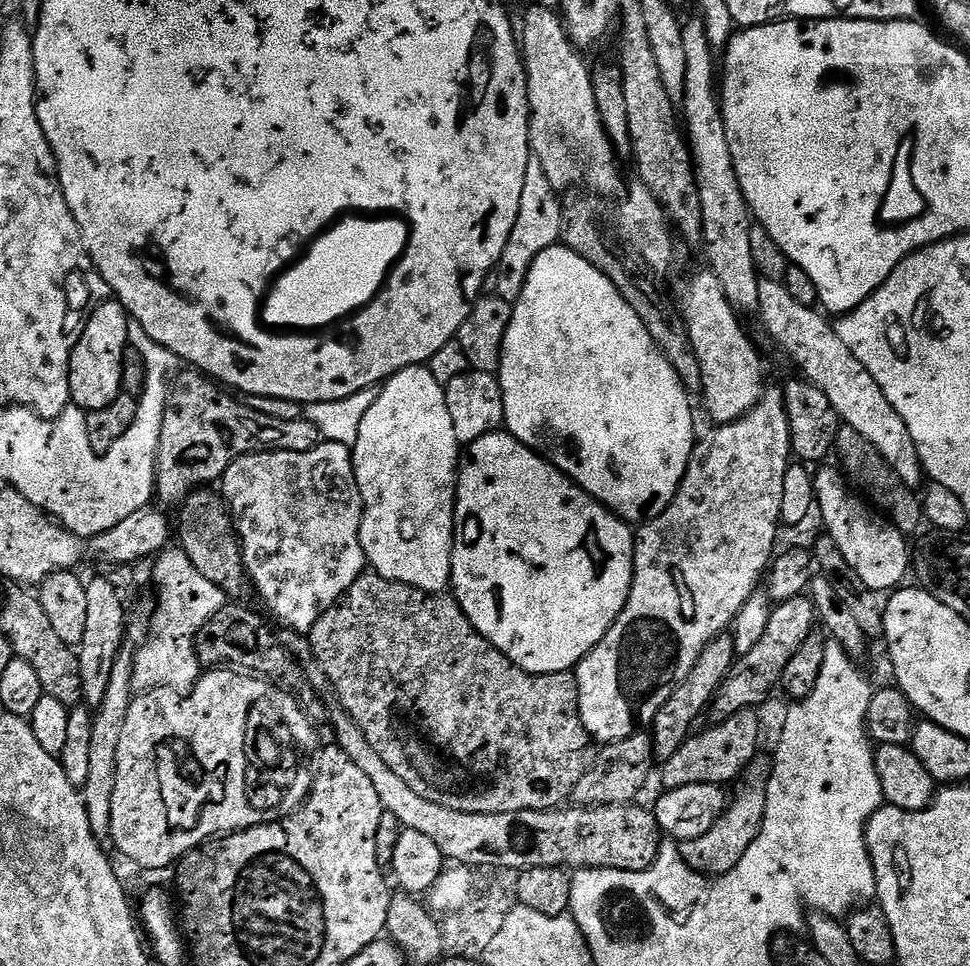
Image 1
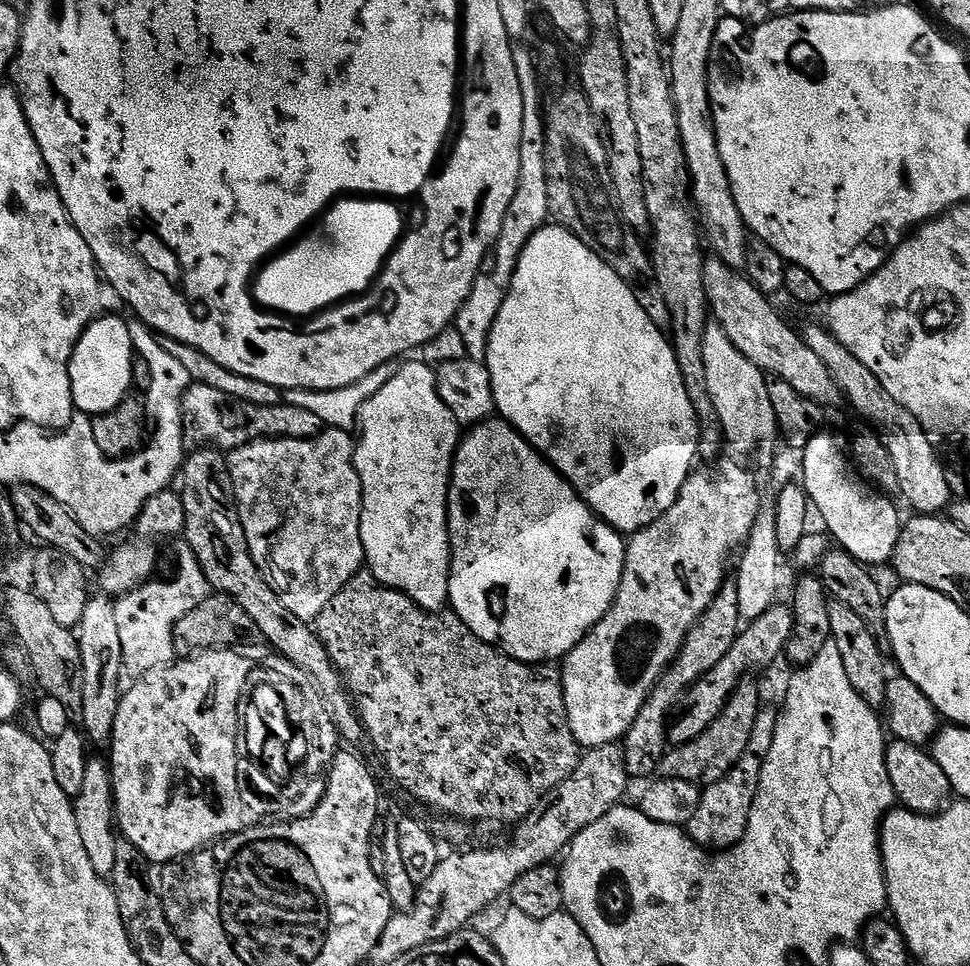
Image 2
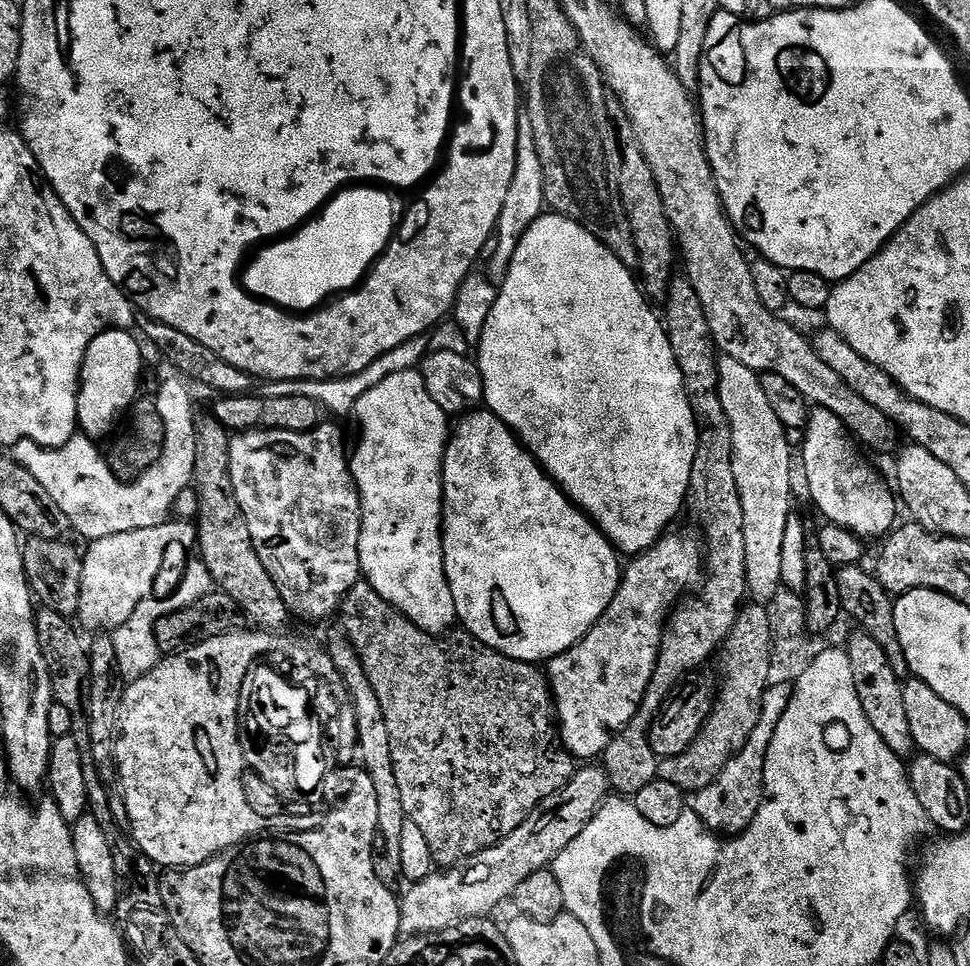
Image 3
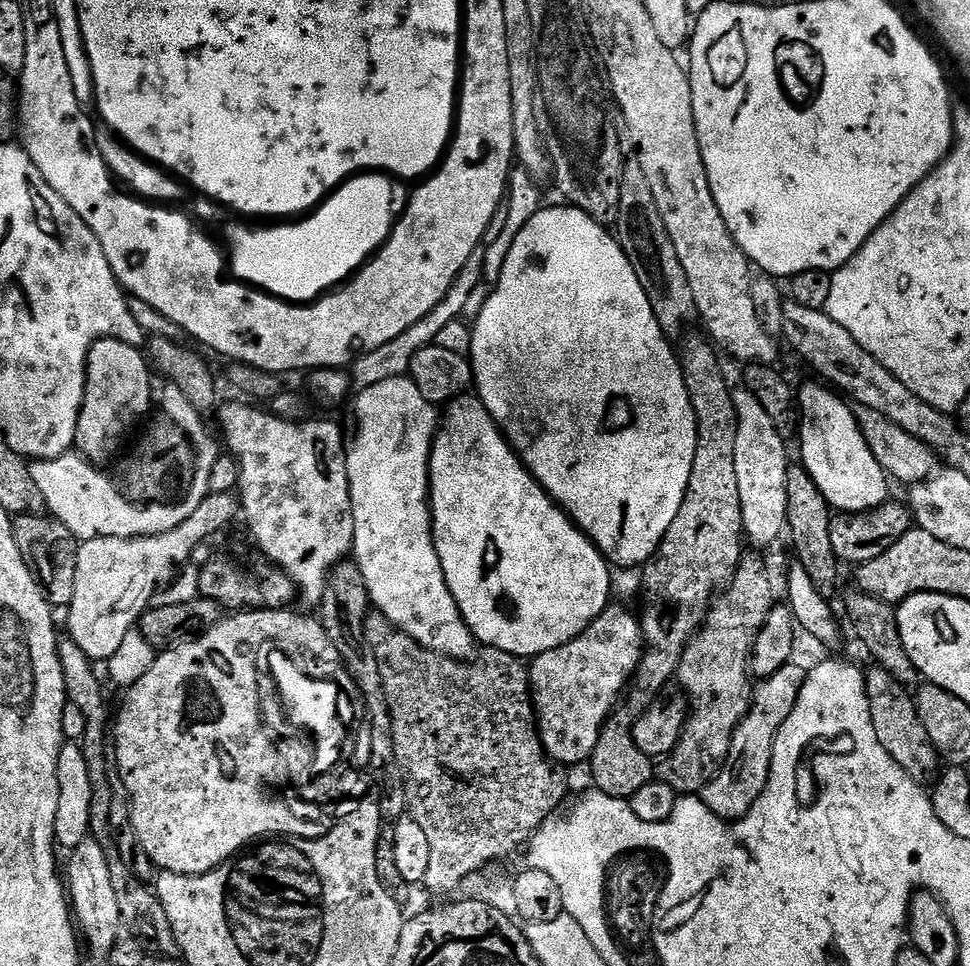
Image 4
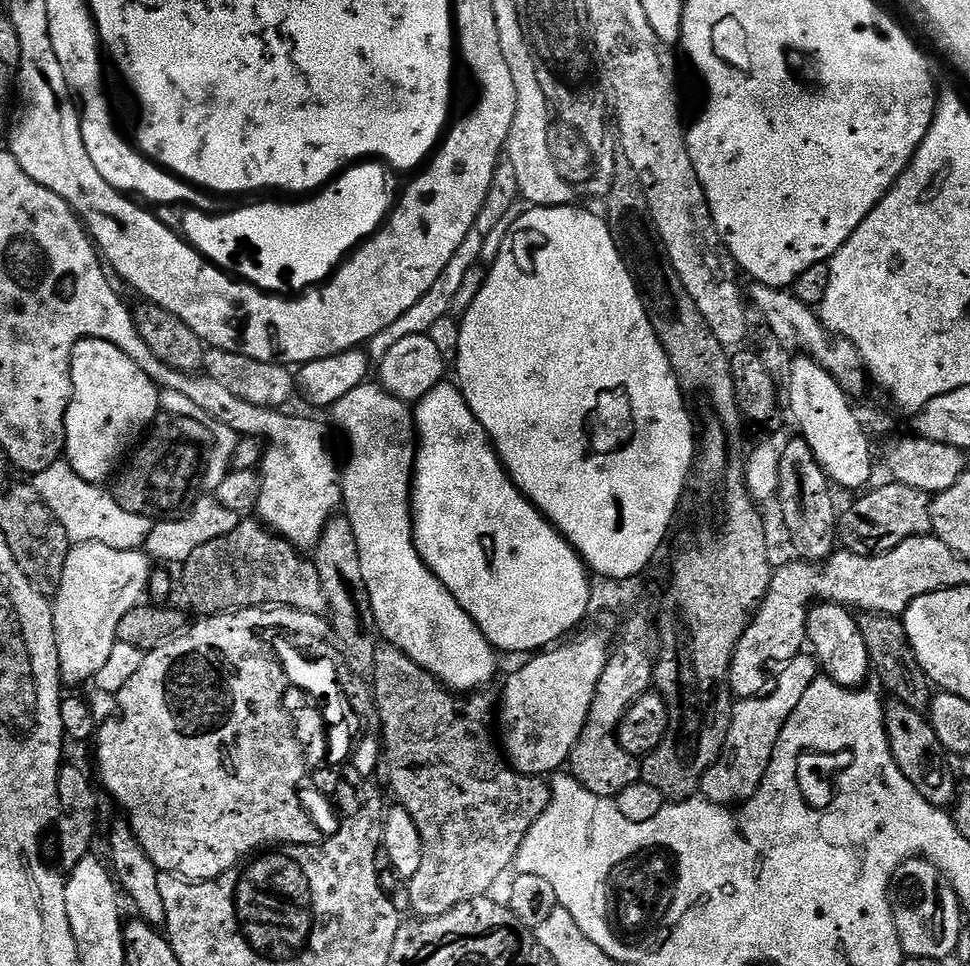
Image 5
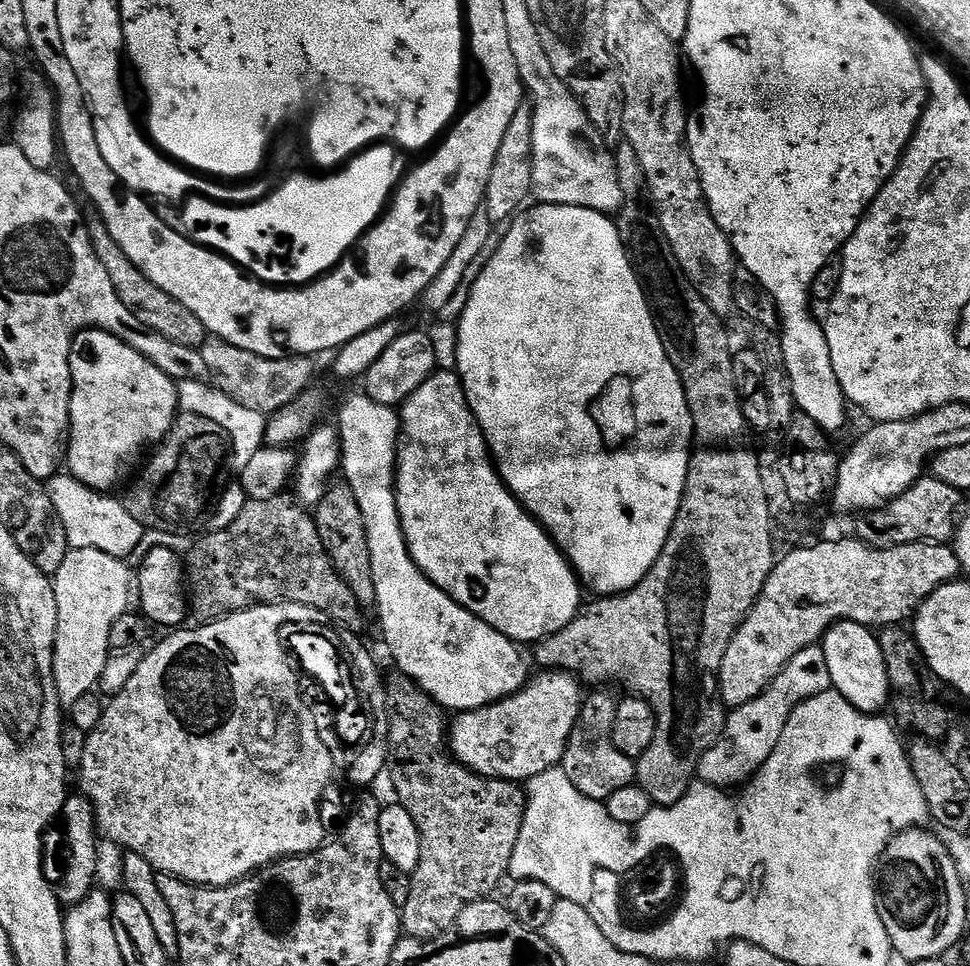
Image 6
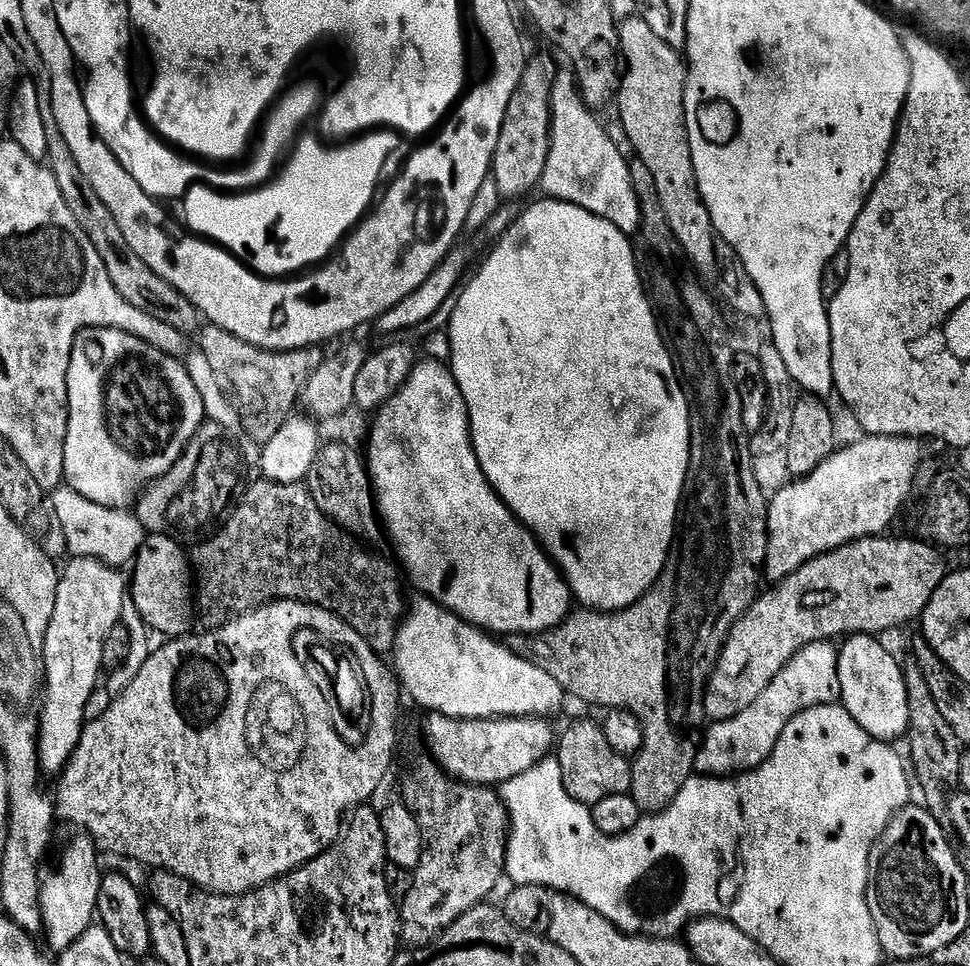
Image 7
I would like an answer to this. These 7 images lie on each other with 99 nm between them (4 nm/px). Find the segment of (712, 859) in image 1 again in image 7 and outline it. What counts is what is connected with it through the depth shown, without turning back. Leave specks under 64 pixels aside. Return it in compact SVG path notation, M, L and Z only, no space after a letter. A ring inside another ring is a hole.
M819 640L796 652L790 662L758 694L758 702L742 714L729 720L715 721L703 733L696 750L695 771L701 776L734 776L741 772L749 772L770 758L782 730L795 716L802 714L807 708L835 704L841 699L838 680L838 648L835 643Z

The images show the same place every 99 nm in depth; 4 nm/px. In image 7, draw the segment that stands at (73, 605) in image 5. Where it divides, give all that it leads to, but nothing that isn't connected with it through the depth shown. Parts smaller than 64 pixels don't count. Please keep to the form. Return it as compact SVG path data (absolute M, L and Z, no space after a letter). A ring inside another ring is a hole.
M83 558L69 559L69 564L63 565L60 572L60 585L54 606L54 618L50 618L50 626L46 630L44 643L44 687L42 689L42 707L40 710L40 741L38 754L40 767L45 773L63 773L68 761L76 751L80 735L84 733L86 702L92 691L98 687L96 680L102 673L102 642L106 634L115 624L121 623L123 614L123 598L126 595L126 580L119 576L115 567L104 564L100 560L85 560Z

